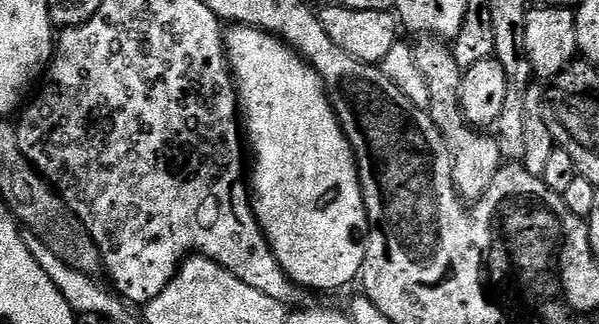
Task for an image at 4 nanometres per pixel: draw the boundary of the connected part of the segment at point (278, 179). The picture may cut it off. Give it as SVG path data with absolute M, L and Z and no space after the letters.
M234 26L225 33L226 59L230 61L230 70L238 90L238 102L240 105L240 120L244 125L244 136L248 141L248 148L254 151L254 176L252 172L252 203L254 215L258 218L271 250L276 254L282 269L290 275L291 280L303 289L319 288L322 292L330 292L333 288L342 288L359 279L364 266L364 254L366 253L366 232L370 229L368 214L364 206L364 194L358 177L358 163L354 160L354 151L350 148L348 138L340 126L338 116L330 104L330 97L326 94L326 86L322 77L318 75L311 64L307 64L294 49L282 43L277 36L268 32L262 32L259 28L247 28Z

